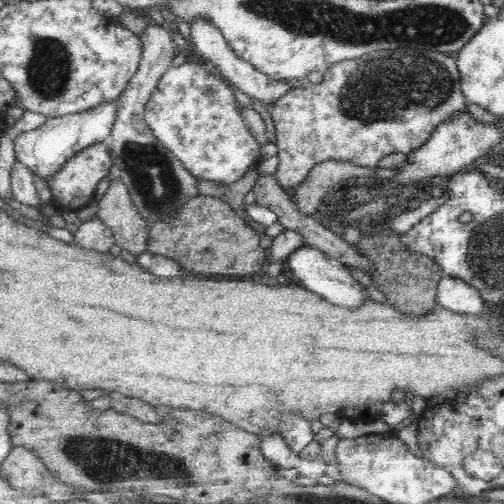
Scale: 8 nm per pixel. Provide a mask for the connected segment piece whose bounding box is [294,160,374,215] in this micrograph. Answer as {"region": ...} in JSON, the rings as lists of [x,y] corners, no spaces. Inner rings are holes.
{"region":[[[322,161],[315,164],[304,182],[296,187],[294,200],[300,212],[309,215],[317,210],[330,190],[348,184],[356,177],[368,176],[374,176],[373,168],[356,166],[350,161]]]}

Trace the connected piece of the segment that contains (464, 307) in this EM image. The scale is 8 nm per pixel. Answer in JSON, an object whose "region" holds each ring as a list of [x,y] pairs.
{"region":[[[444,273],[437,284],[437,294],[436,304],[448,311],[480,315],[485,308],[478,289],[457,276]]]}

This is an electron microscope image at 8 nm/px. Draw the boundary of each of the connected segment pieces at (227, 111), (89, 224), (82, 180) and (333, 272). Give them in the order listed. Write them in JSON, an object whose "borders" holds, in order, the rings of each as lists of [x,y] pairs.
{"borders":[[[[188,60],[178,67],[170,67],[160,79],[145,110],[145,121],[152,134],[169,151],[172,151],[183,165],[198,179],[221,184],[232,184],[251,168],[258,158],[261,146],[248,131],[237,106],[232,85],[226,85],[220,78],[209,72],[208,67]]],[[[97,215],[78,226],[77,231],[73,234],[73,240],[78,246],[100,252],[108,252],[115,244],[112,231]]],[[[102,141],[93,144],[80,152],[76,152],[72,158],[68,158],[60,170],[56,170],[48,180],[47,185],[51,192],[50,210],[56,212],[76,212],[82,207],[88,206],[94,200],[94,192],[98,182],[110,172],[113,157],[110,149],[111,141]]],[[[316,245],[300,246],[298,250],[290,253],[290,256],[286,258],[286,263],[304,287],[320,297],[330,300],[332,304],[352,308],[352,306],[362,305],[367,300],[364,287],[350,275],[350,270],[338,259],[332,258],[324,250],[316,248]]]]}

